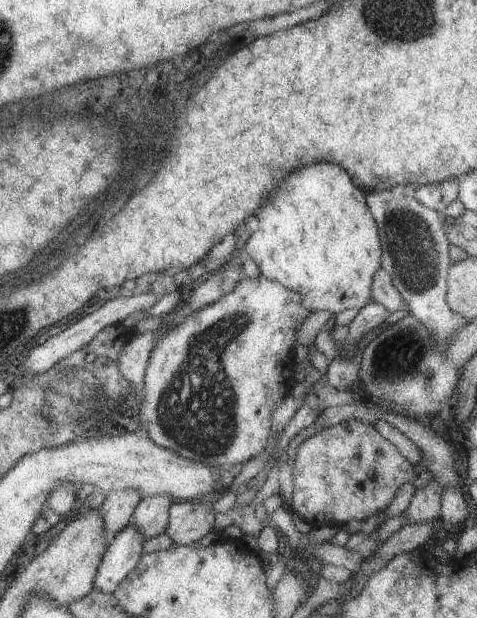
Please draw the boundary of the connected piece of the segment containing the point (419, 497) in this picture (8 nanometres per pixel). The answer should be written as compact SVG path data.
M431 479L427 487L415 489L409 505L399 516L386 518L377 529L379 544L382 543L393 531L404 526L421 524L424 522L438 521L441 506L443 487L434 479Z

